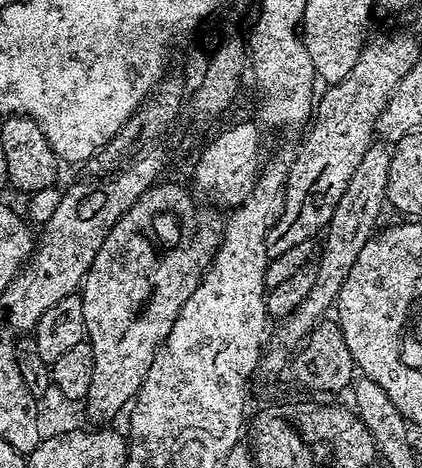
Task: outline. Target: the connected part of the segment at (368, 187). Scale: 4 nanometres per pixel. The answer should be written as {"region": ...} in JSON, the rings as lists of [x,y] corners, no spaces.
{"region":[[[373,143],[366,155],[362,155],[358,167],[354,167],[354,175],[350,175],[350,183],[346,183],[346,191],[342,191],[342,199],[338,199],[338,207],[334,207],[334,215],[330,215],[323,234],[324,250],[321,253],[319,250],[318,260],[315,262],[314,287],[310,287],[310,295],[302,299],[301,306],[279,322],[280,330],[276,333],[276,341],[285,345],[289,351],[307,341],[312,328],[319,321],[325,320],[327,313],[324,312],[327,309],[329,312],[335,306],[342,291],[342,283],[346,283],[346,275],[350,275],[350,267],[354,267],[354,259],[358,259],[362,247],[366,247],[368,240],[377,232],[381,224],[380,212],[386,209],[388,200],[391,158],[392,149],[387,144]]]}

